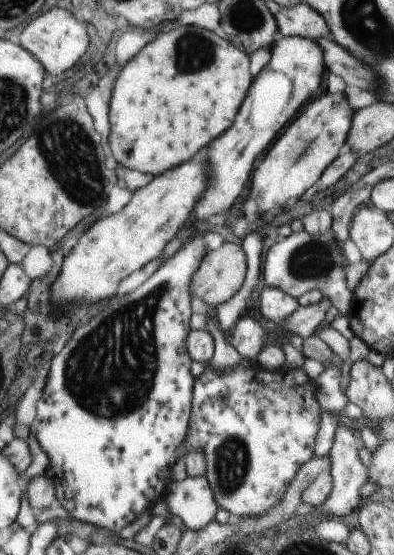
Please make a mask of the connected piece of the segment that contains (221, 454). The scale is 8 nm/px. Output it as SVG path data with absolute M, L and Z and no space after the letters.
M249 358L237 364L236 367L228 368L225 371L219 371L210 365L205 364L204 372L195 378L194 383L194 405L192 407L191 421L184 441L185 456L197 450L204 450L206 457L207 471L206 476L213 488L217 503L219 507L230 511L235 515L263 515L269 507L273 507L279 503L295 476L299 473L301 466L311 461L315 457L315 441L317 441L317 433L319 433L319 425L321 425L321 405L318 402L317 384L316 381L306 372L304 366L298 368L291 368L288 365L283 366L280 370L268 370L257 361L250 360Z

